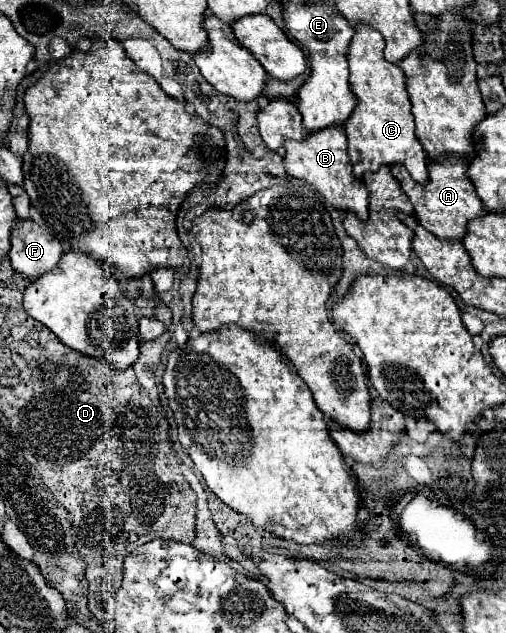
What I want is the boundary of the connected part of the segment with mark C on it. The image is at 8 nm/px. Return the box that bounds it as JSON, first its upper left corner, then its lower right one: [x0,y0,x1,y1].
[345,25,429,185]

